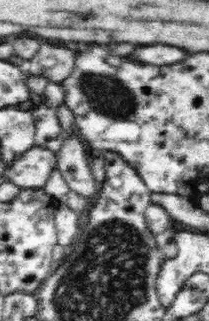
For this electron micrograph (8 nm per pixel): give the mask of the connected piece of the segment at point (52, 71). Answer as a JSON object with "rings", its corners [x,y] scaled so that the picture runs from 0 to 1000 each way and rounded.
{"rings":[[[196,137],[182,162],[129,193],[144,234],[225,243],[249,259],[311,252],[368,209],[364,156]]]}

